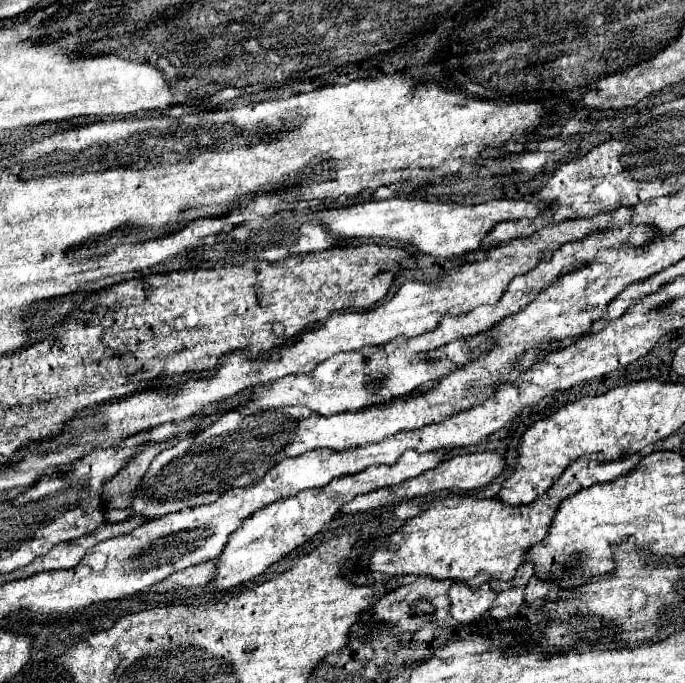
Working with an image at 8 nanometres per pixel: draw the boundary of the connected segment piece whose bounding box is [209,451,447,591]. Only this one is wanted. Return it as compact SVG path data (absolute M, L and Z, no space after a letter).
M405 451L395 465L367 467L361 473L333 479L323 489L305 489L305 491L299 491L295 497L275 501L269 507L255 511L251 517L243 519L241 525L231 533L229 543L223 547L223 551L217 557L217 567L209 581L209 587L215 591L227 591L235 585L249 581L255 575L261 575L271 563L279 561L281 557L291 553L295 547L303 545L309 537L319 533L327 521L337 517L339 507L349 503L355 495L371 493L383 487L395 487L409 477L417 477L423 471L433 469L443 459L447 459L447 451L429 451L429 453Z

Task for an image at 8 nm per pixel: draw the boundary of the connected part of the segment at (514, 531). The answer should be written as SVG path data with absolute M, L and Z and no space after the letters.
M639 453L611 463L577 459L547 489L543 497L519 507L511 507L495 499L475 499L473 495L447 495L443 499L435 499L417 517L407 519L399 531L385 537L385 543L379 545L371 555L369 571L387 573L391 577L417 575L461 581L471 589L489 579L513 579L515 569L525 563L527 547L539 543L547 535L547 527L551 525L555 507L561 503L561 499L595 483L617 479L619 475L631 471L639 459Z

